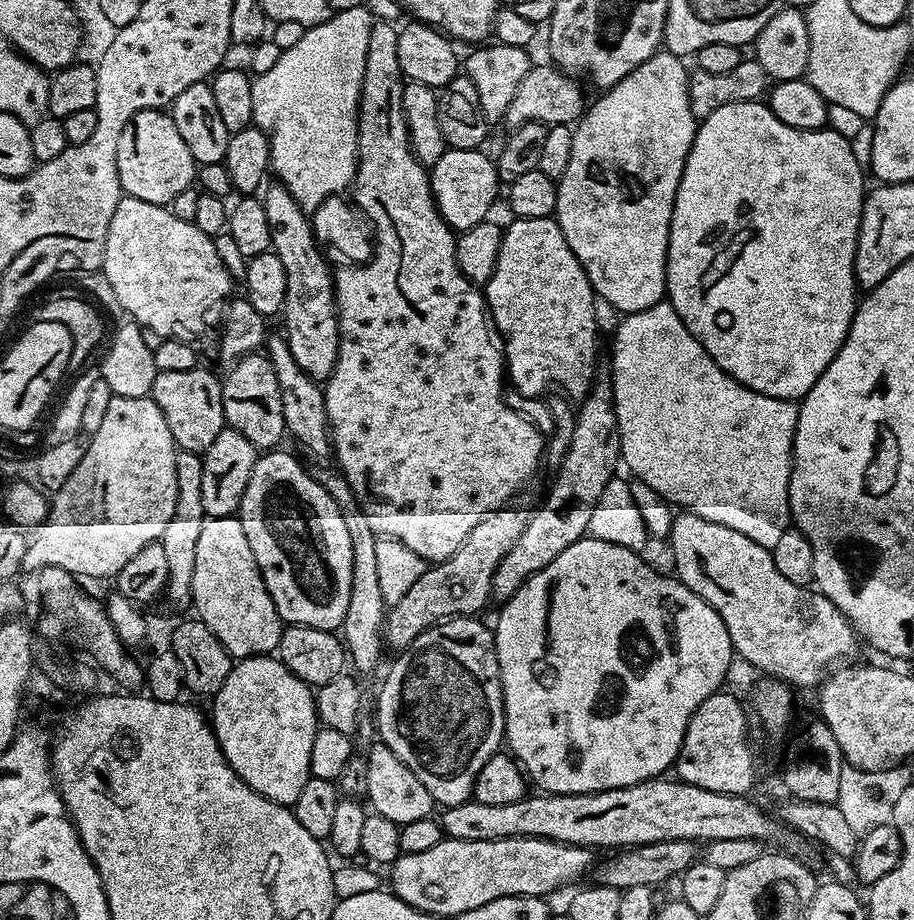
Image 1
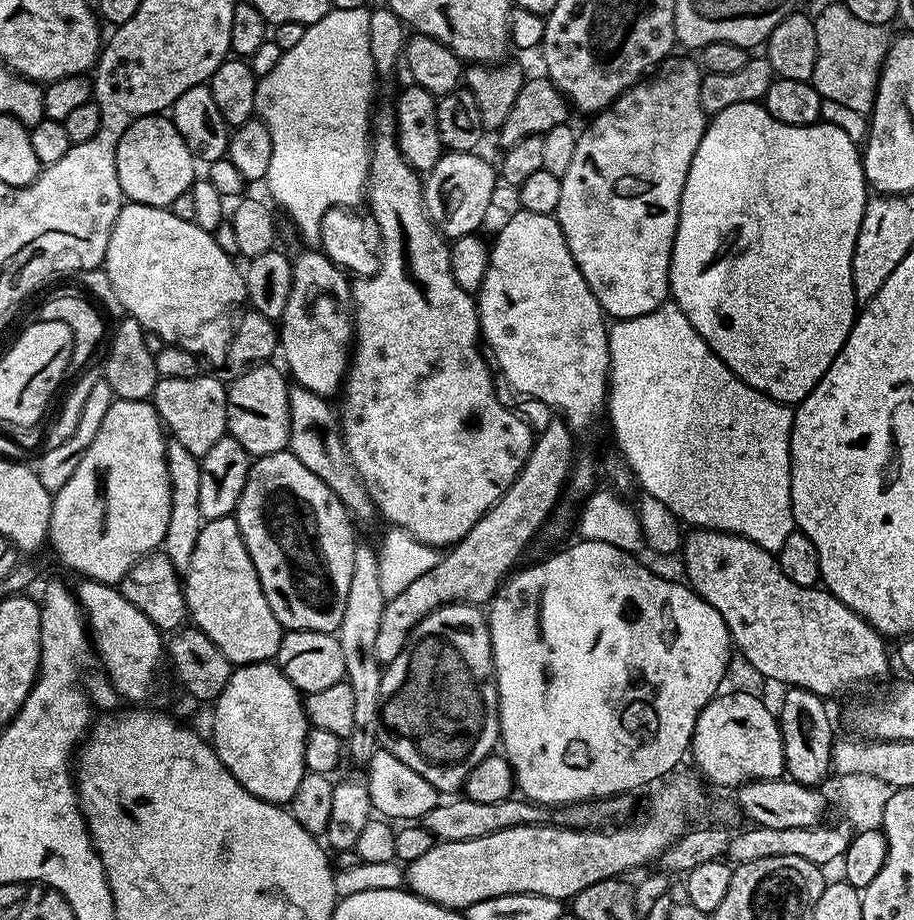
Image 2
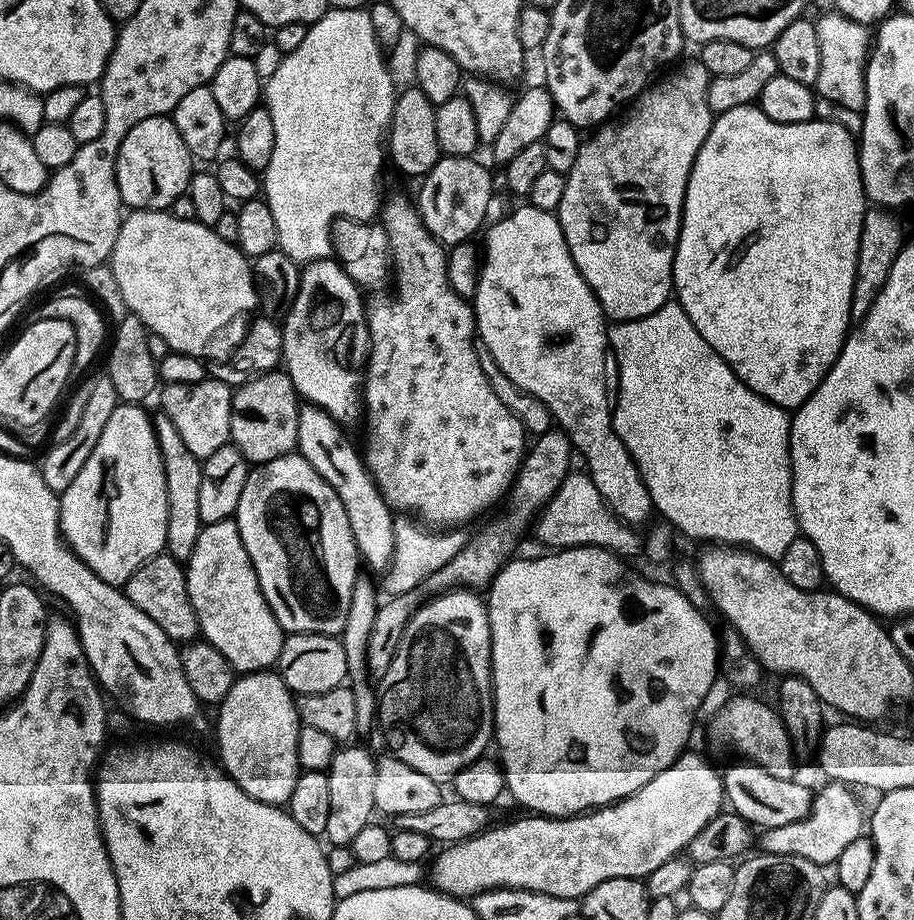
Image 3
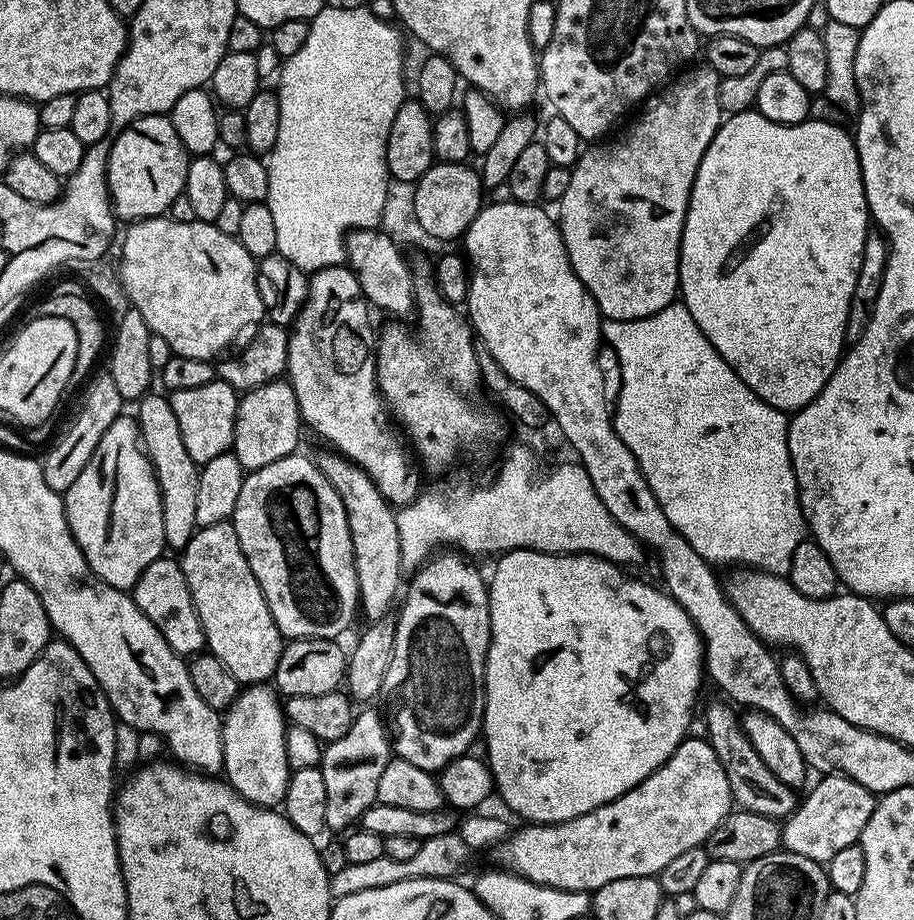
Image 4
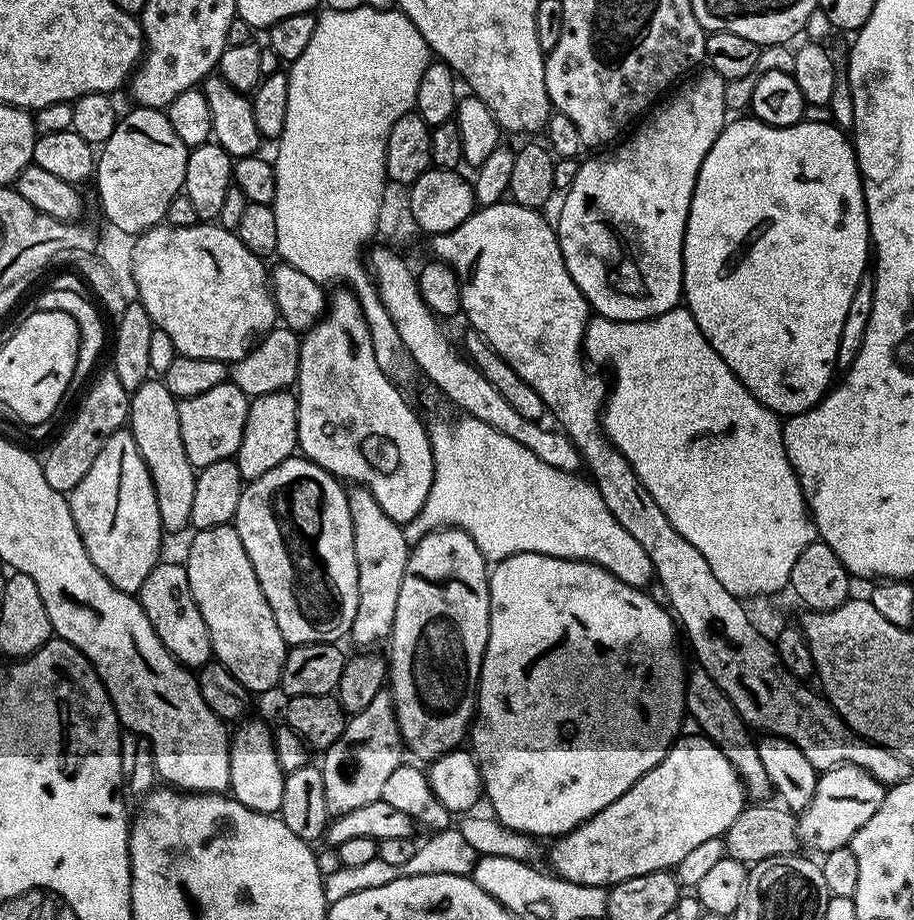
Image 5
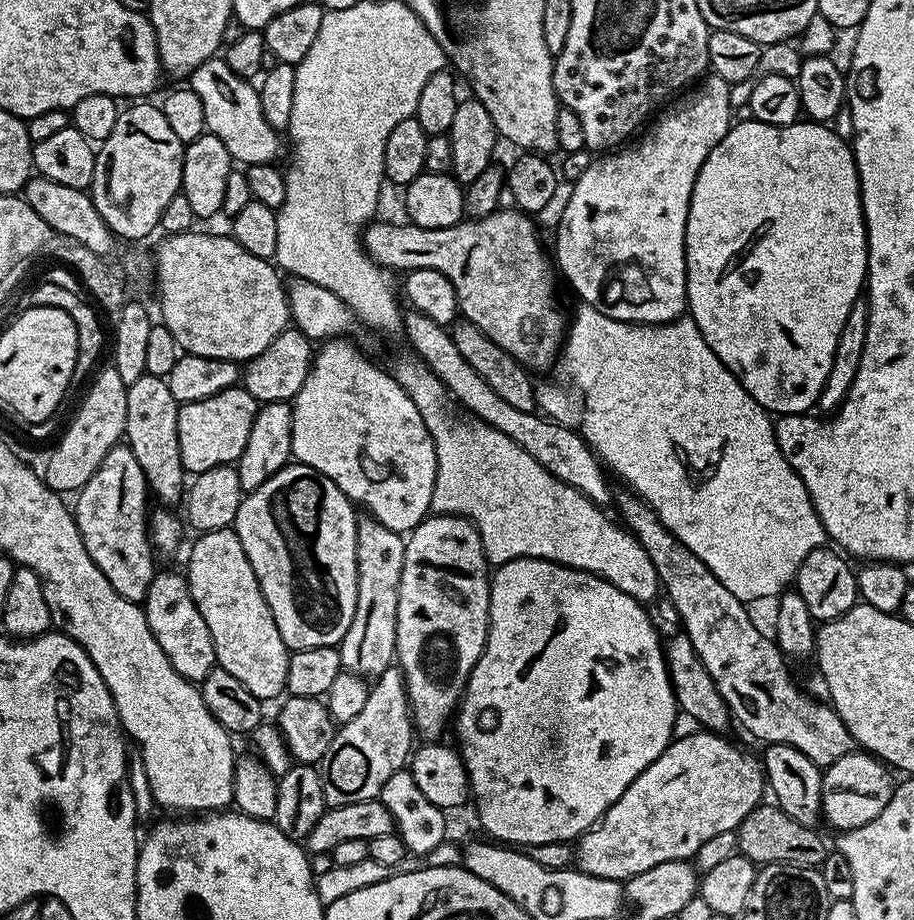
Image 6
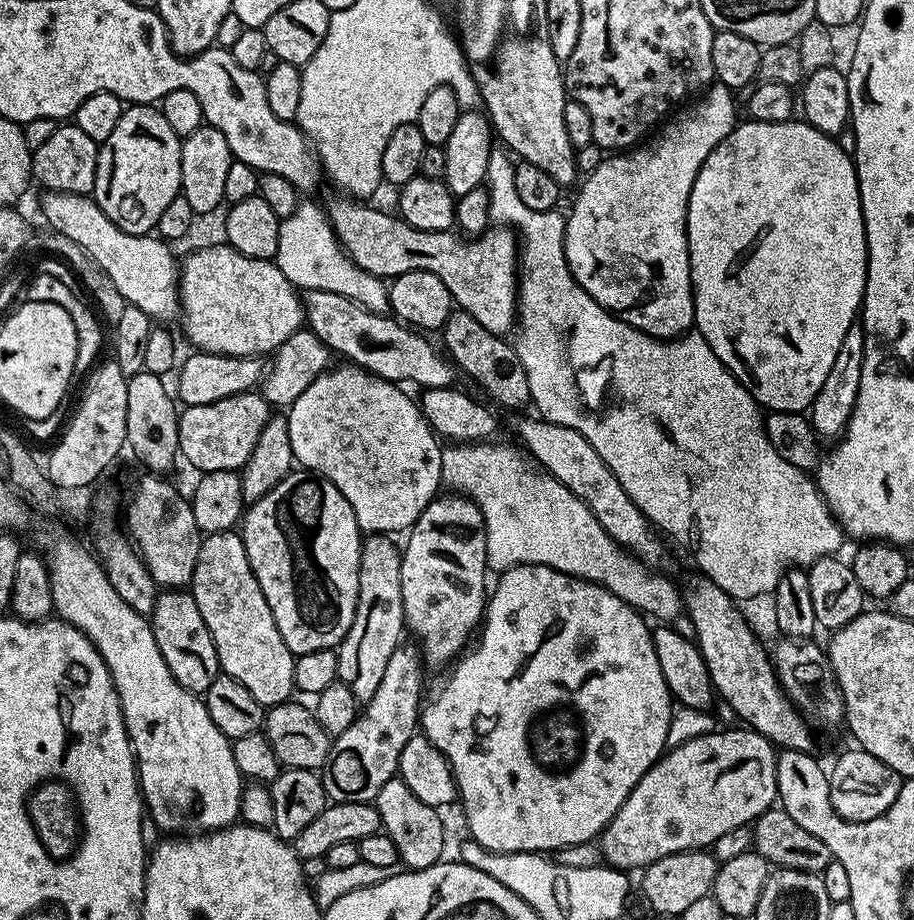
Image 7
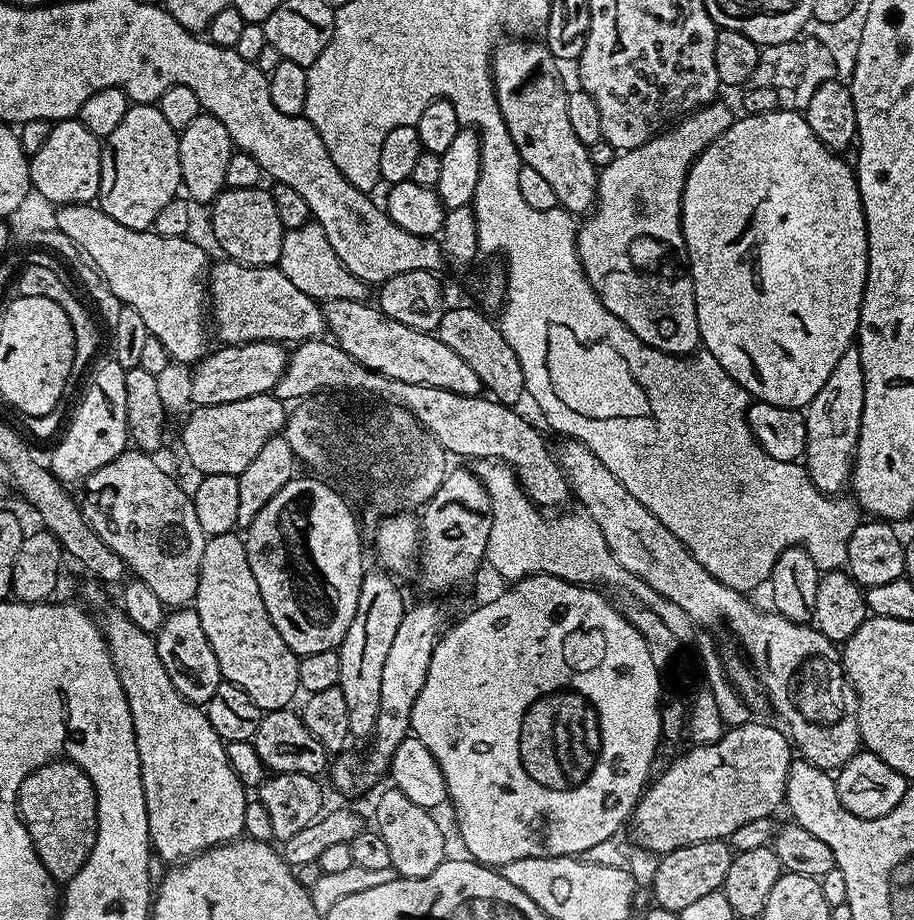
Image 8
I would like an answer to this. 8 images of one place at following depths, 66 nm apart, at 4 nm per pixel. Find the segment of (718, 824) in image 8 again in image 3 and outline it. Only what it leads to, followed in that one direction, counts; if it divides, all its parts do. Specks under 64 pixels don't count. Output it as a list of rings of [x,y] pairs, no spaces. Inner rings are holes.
[[[685,751],[684,755],[679,756],[670,767],[662,770],[662,774],[658,774],[653,780],[646,782],[646,786],[642,786],[625,800],[617,800],[614,804],[589,810],[578,816],[537,816],[528,814],[525,815],[525,820],[512,820],[509,824],[502,825],[501,828],[489,827],[487,830],[482,830],[471,836],[468,840],[462,840],[458,844],[447,845],[441,851],[444,853],[436,861],[434,861],[435,859],[431,861],[431,864],[433,863],[432,880],[430,880],[431,887],[435,888],[437,892],[444,892],[447,896],[455,896],[457,898],[471,898],[479,894],[479,892],[488,892],[491,888],[517,888],[523,892],[537,892],[554,898],[562,898],[563,900],[579,901],[587,892],[594,890],[594,886],[598,886],[598,882],[610,882],[610,878],[634,878],[635,880],[647,878],[654,870],[658,870],[658,866],[662,866],[662,862],[672,860],[675,856],[681,855],[696,835],[708,825],[710,818],[714,818],[725,807],[723,775],[718,771],[718,768],[716,772],[715,766],[706,757],[699,756],[698,753],[692,751]]]

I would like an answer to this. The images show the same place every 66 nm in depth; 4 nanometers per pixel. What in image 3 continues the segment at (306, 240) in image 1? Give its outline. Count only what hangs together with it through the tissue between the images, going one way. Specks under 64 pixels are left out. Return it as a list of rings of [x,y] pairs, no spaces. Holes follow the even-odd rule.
[[[334,258],[326,260],[315,260],[309,264],[303,265],[300,269],[300,281],[298,282],[298,294],[294,298],[294,302],[290,306],[290,310],[285,314],[282,321],[282,357],[283,371],[288,373],[288,377],[294,382],[297,397],[301,401],[318,406],[327,416],[332,417],[337,424],[347,426],[352,424],[356,419],[362,416],[362,373],[368,363],[368,318],[366,315],[366,300],[363,300],[362,289],[348,277],[346,270]]]

